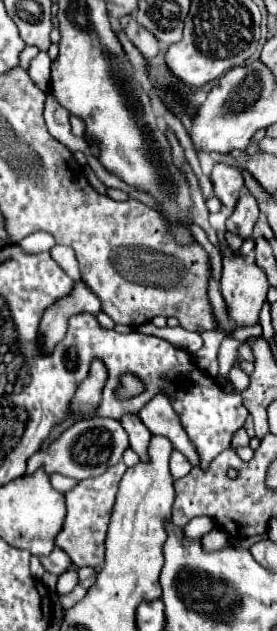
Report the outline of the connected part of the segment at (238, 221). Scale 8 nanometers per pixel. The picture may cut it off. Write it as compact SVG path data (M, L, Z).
M243 192L235 210L233 210L233 214L227 218L227 230L239 234L241 238L249 238L257 218L259 218L257 200L249 192Z

